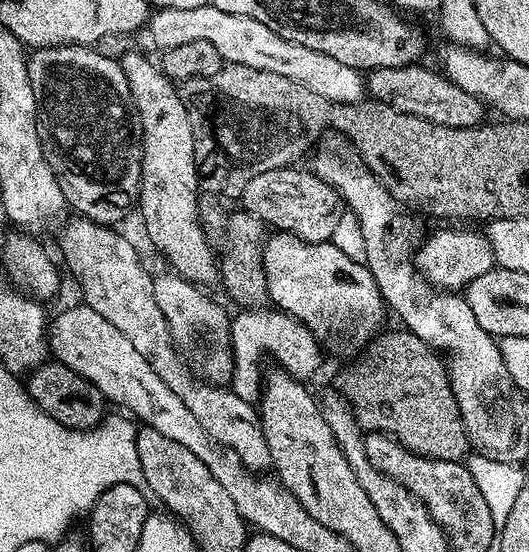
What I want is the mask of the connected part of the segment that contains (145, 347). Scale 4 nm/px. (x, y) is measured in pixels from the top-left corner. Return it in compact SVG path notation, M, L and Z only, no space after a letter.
M85 218L74 219L67 222L58 240L58 248L82 287L84 304L96 310L105 321L112 322L128 338L128 342L132 342L134 349L148 358L148 366L152 366L152 370L156 370L156 374L160 374L160 379L167 384L168 390L172 390L172 394L180 397L184 406L196 414L210 440L221 448L232 450L243 466L255 474L269 469L270 450L259 423L259 409L235 392L222 386L211 386L191 375L186 361L174 347L168 322L164 314L160 314L160 306L156 306L154 281L151 273L146 273L133 242L114 232L118 230L113 227Z

